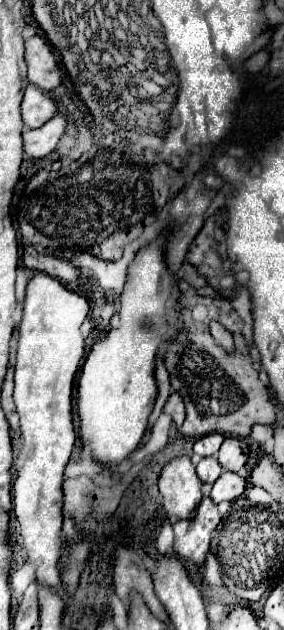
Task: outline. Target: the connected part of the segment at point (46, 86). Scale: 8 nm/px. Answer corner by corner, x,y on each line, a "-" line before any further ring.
35,35
25,41
25,61
29,65
29,81
43,91
51,91
63,83
59,59
43,37

